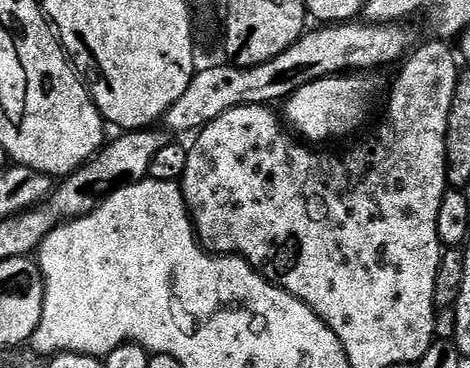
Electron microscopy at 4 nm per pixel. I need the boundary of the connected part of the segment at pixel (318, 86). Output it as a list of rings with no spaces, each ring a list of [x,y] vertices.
[[[364,72],[335,74],[298,88],[286,102],[287,125],[308,144],[320,144],[316,142],[328,142],[331,138],[354,133],[367,120],[376,102],[376,82],[372,78],[375,77]]]

